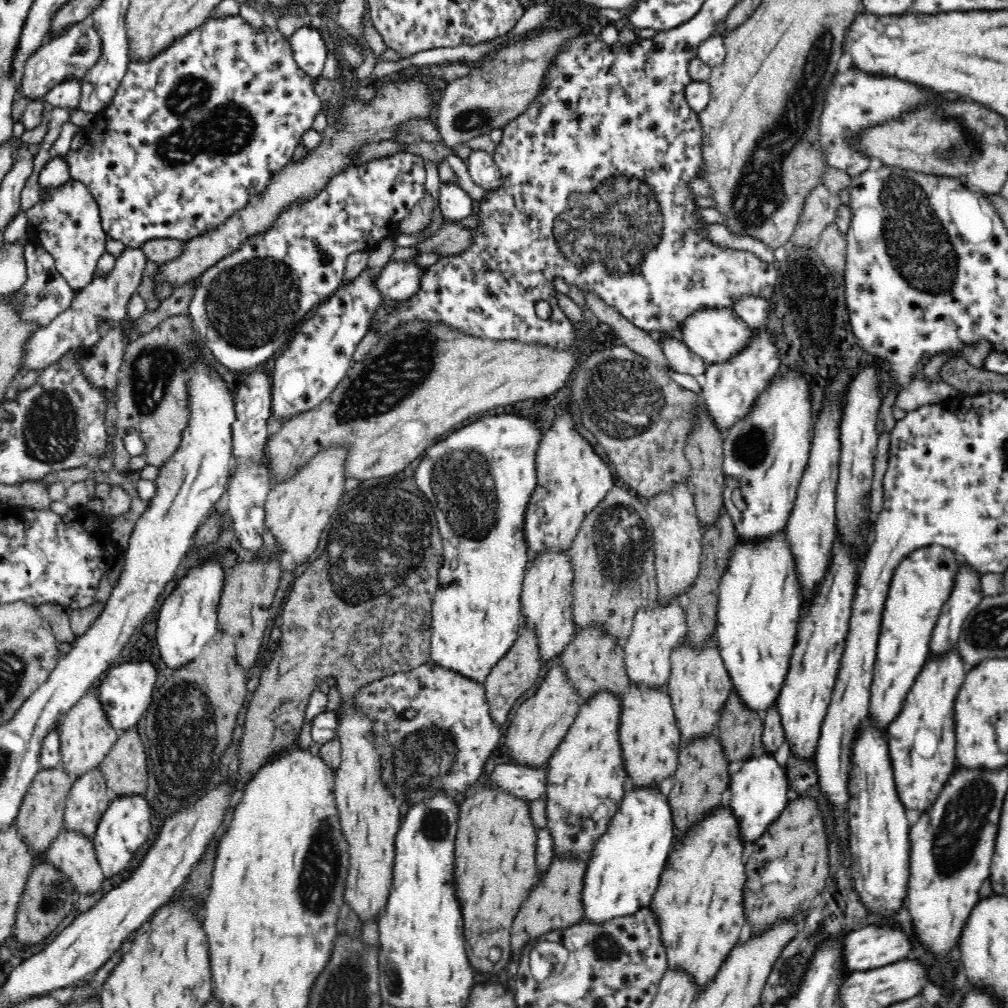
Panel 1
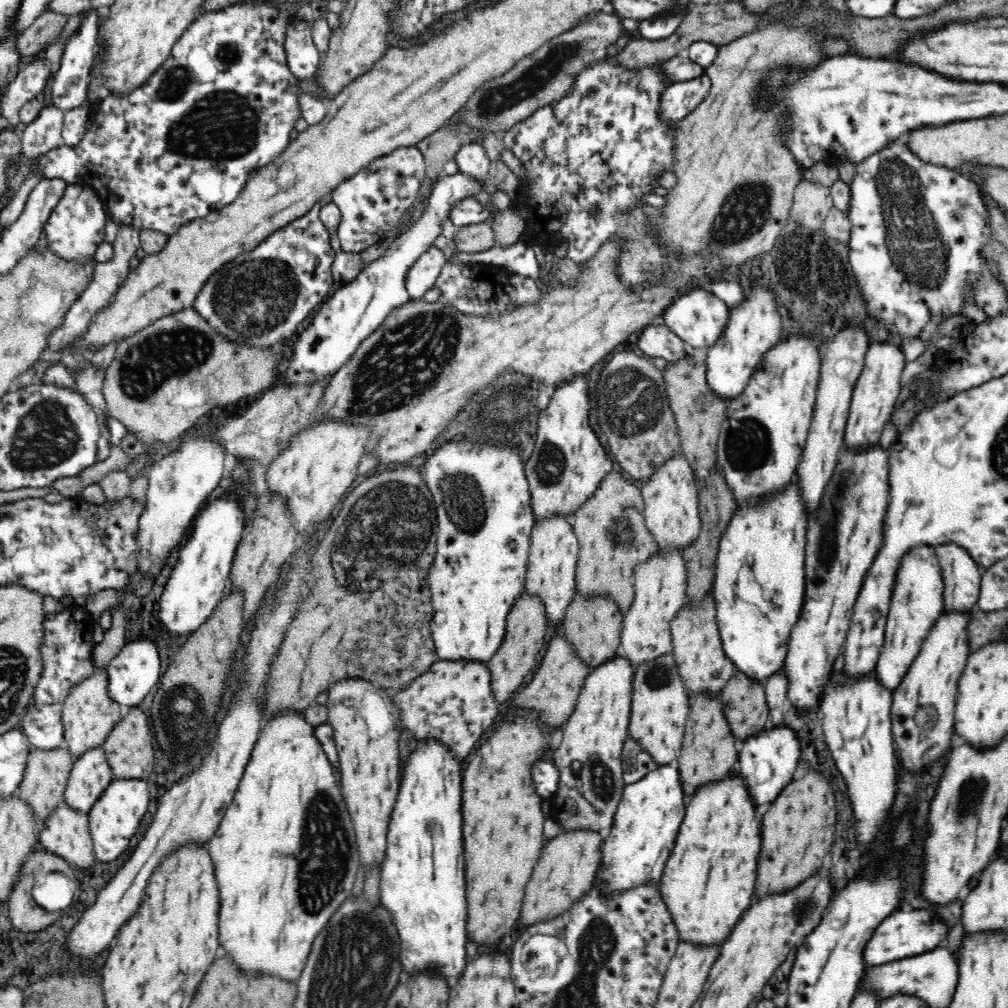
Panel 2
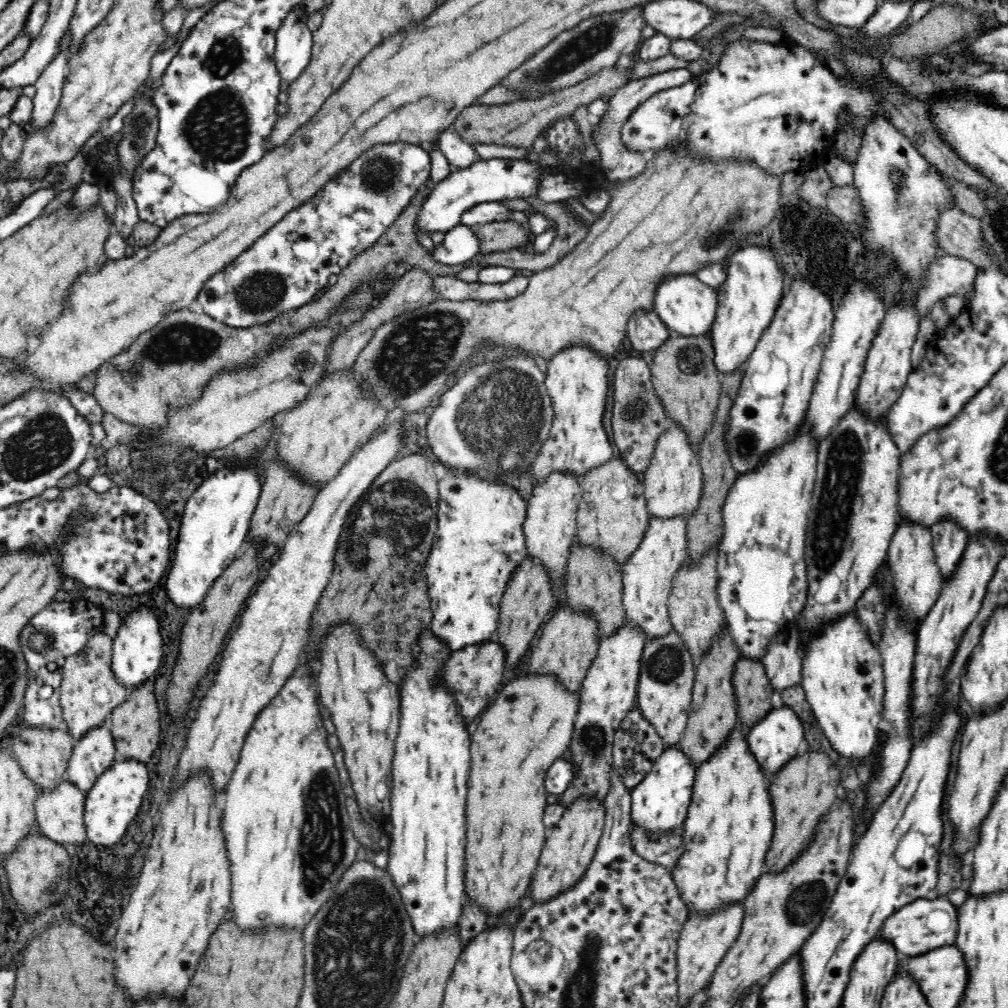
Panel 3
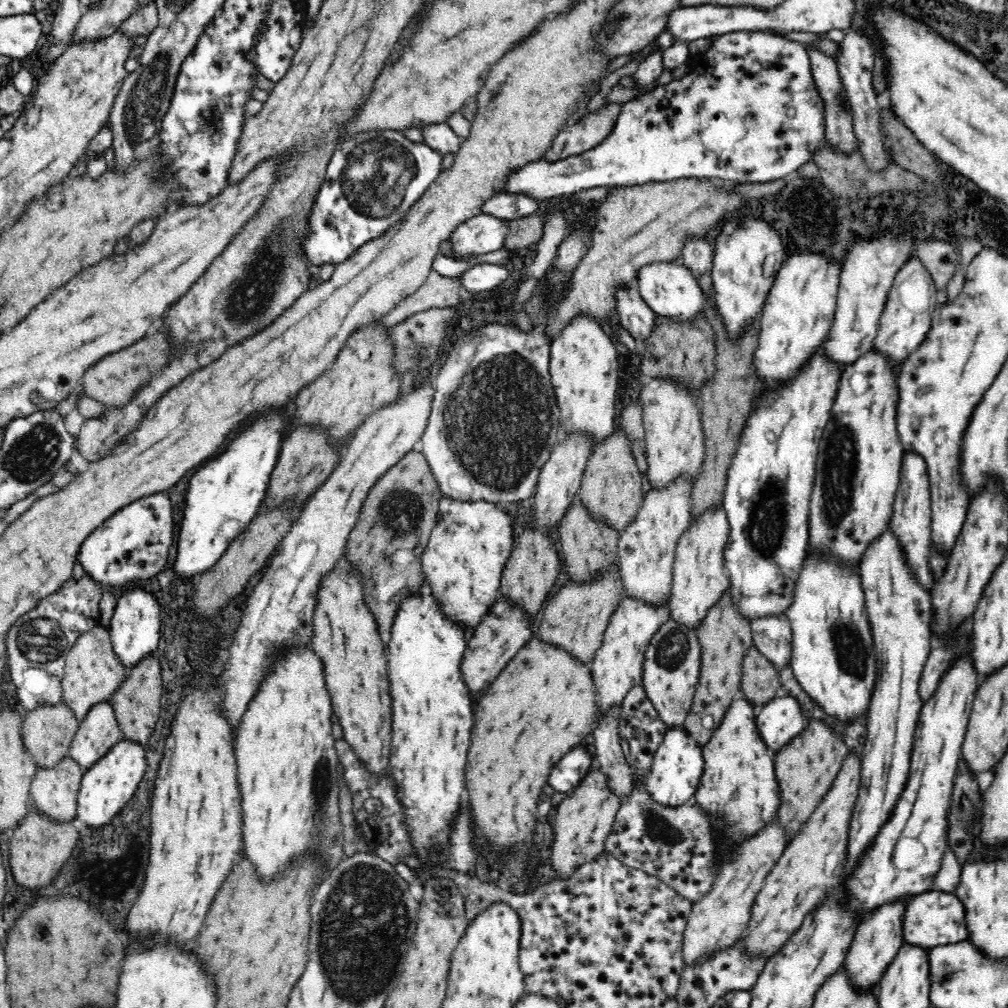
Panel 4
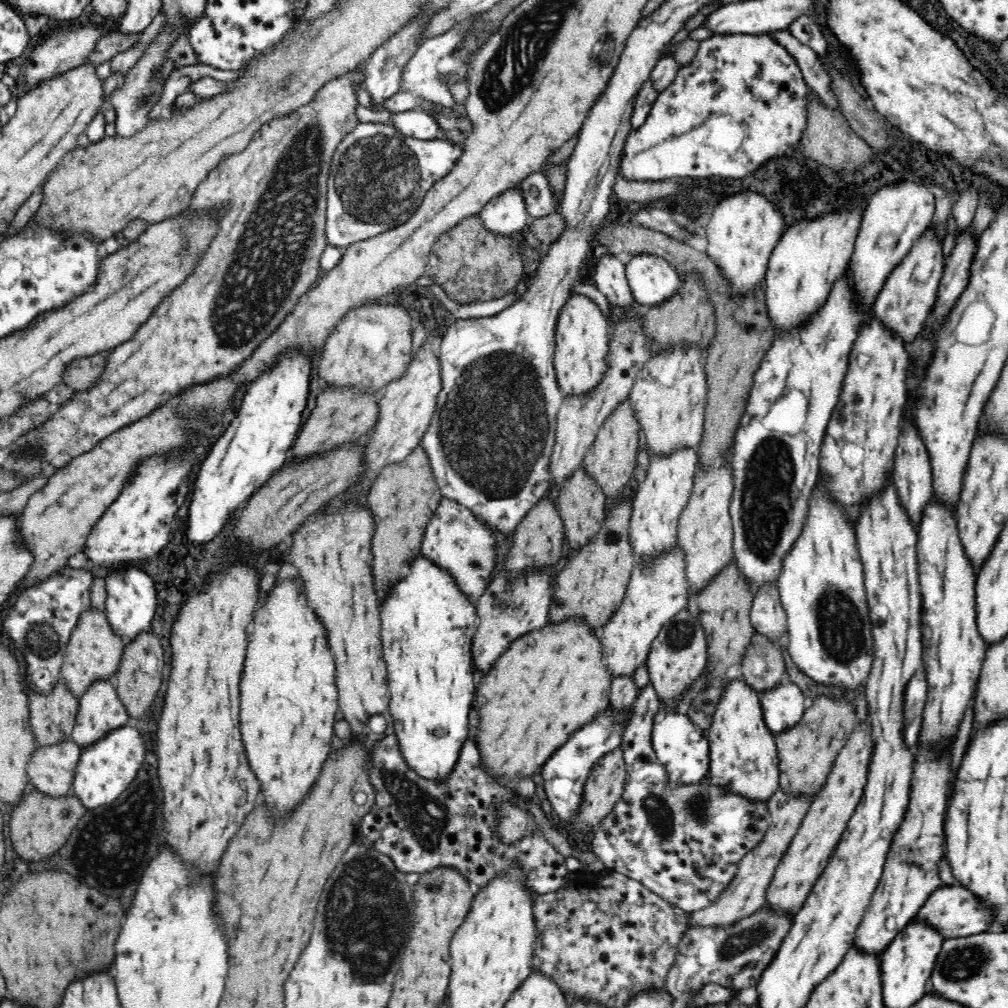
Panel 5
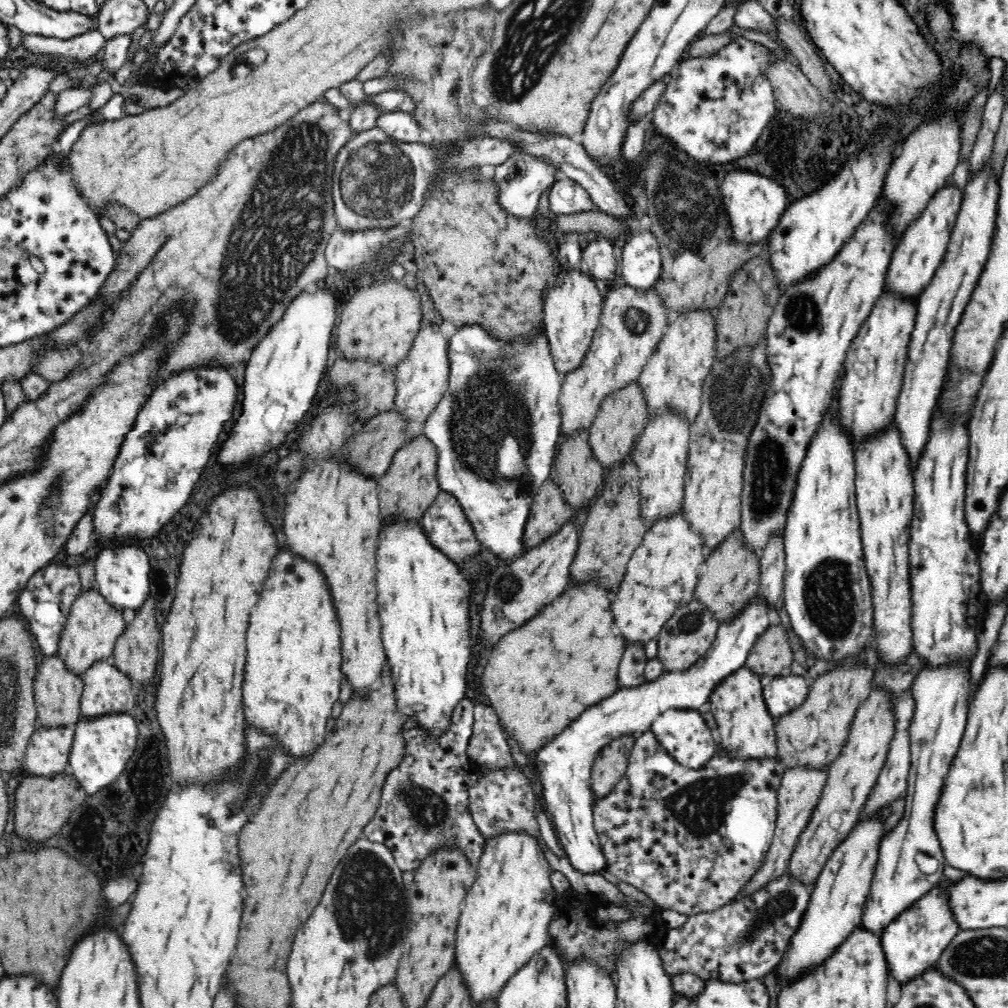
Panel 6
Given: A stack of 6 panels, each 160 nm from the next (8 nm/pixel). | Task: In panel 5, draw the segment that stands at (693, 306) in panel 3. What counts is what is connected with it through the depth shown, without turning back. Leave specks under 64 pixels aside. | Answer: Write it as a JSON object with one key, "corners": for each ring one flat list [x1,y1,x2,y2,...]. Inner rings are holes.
{"corners":[[634,254,625,264,625,273,636,304,645,307,672,298,680,286,677,270,654,254]]}

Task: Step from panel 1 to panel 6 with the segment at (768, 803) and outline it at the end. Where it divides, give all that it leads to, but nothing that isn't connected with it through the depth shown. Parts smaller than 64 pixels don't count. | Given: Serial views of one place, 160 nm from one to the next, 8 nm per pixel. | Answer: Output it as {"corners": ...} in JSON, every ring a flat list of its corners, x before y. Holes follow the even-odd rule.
{"corners":[[785,672,771,680,764,678,762,686,768,712,775,720,802,706,810,688,805,678,791,672]]}

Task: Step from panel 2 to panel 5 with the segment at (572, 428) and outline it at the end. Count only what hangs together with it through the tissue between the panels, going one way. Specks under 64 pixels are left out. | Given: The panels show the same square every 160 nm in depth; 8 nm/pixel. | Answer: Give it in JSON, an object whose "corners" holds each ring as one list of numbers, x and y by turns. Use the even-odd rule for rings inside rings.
{"corners":[[580,293,572,294,560,308,556,320,554,367,558,386,565,396,586,394,603,380,609,354,608,322,598,304]]}

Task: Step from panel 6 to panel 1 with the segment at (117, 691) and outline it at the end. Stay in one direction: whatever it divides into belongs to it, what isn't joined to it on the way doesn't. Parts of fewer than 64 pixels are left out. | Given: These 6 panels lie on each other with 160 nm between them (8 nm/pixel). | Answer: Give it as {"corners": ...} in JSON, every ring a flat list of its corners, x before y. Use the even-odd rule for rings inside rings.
{"corners":[[99,766,73,778,65,802,64,826,86,837,94,837,102,814,114,796]]}

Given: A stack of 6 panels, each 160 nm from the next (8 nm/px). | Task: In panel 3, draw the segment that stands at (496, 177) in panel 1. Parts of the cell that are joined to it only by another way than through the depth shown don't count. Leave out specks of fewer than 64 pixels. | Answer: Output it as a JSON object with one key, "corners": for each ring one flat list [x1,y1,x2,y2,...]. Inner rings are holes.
{"corners":[[453,125,439,134,435,144,447,158,450,166,455,169,468,168,476,160,479,160,474,147,460,137]]}

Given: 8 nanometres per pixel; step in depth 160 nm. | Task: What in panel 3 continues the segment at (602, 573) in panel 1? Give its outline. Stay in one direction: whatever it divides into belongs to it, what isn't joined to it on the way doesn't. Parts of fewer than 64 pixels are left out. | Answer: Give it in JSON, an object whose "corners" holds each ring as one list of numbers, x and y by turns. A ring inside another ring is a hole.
{"corners":[[614,454,604,464,598,464,581,480,582,498,577,510,577,540,586,546,599,546,611,554,620,565,638,548,648,528,650,516,644,485,640,476]]}

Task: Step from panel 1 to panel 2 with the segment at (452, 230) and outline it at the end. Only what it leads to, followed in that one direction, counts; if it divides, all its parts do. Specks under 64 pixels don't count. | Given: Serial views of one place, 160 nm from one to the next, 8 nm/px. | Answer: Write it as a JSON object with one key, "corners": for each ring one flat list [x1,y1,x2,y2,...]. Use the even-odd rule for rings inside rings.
{"corners":[[484,221,479,225,460,227,455,243,460,253,484,252,497,246,497,237,490,221]]}

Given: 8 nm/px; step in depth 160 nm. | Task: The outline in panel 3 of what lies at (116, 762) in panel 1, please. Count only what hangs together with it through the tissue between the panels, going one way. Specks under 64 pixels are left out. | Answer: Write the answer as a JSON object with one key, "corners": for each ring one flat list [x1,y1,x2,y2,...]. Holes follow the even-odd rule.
{"corners":[[154,677,144,680,136,689,130,689,128,697,118,704,109,716,108,723,114,737,116,747,115,760,133,758,140,762,148,762,158,748,160,740,159,709,154,695]]}

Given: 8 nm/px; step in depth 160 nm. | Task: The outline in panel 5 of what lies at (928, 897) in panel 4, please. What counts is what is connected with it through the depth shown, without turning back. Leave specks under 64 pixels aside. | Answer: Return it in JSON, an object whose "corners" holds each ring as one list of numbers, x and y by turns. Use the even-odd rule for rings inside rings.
{"corners":[[961,885,938,888,926,899,916,917,925,924,931,924,945,939,972,936,997,928,995,910]]}

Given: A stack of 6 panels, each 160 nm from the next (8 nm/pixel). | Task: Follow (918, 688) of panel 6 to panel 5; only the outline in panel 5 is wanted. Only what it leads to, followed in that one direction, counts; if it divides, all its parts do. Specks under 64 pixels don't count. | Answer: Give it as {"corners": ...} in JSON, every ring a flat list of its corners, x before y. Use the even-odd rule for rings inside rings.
{"corners":[[955,736,952,740,946,740,946,744,940,742,938,748,918,742,912,751,914,764,905,818,894,834,881,882,855,932,854,944,866,953,880,957,894,936,917,916,926,899,942,887,939,866,946,857,944,826,949,782,952,779,954,741]]}

